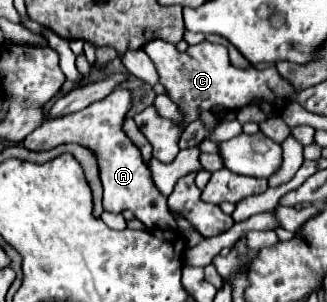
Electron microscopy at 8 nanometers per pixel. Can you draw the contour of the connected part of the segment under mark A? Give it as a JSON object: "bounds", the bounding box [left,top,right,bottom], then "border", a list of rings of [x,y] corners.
{"bounds":[23,89,177,229],"border":[[[115,89],[109,97],[95,101],[77,113],[69,113],[53,119],[47,117],[33,133],[25,137],[23,145],[31,151],[47,151],[61,143],[77,143],[93,149],[99,157],[99,167],[101,167],[101,181],[105,189],[103,193],[105,211],[121,213],[129,209],[149,229],[177,229],[177,221],[167,209],[167,197],[163,197],[161,191],[155,187],[151,171],[147,169],[139,149],[121,131],[129,107],[131,107],[131,93],[127,89]]]}

